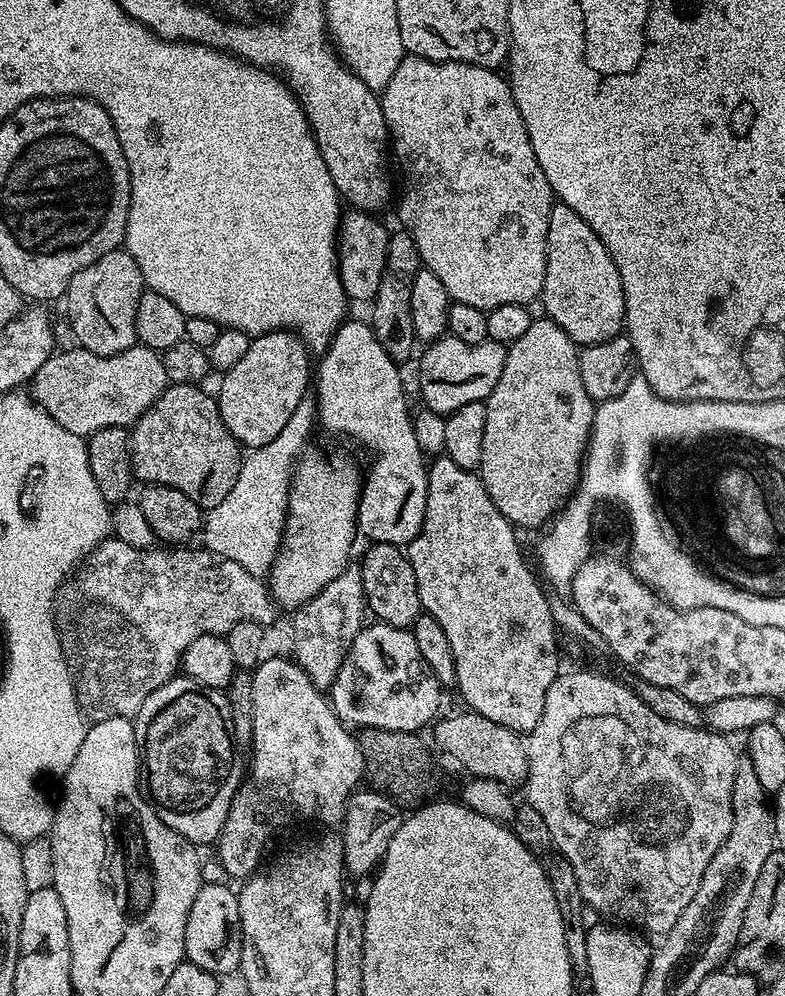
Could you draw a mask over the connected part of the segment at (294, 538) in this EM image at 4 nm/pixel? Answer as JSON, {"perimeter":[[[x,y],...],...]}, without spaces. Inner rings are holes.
{"perimeter":[[[305,451],[303,455],[297,459],[296,467],[292,473],[292,487],[288,490],[288,517],[284,523],[284,536],[280,540],[280,547],[276,550],[276,557],[272,563],[272,569],[269,570],[266,583],[268,585],[268,592],[274,597],[277,605],[281,609],[290,608],[289,610],[297,610],[302,607],[304,603],[310,602],[316,594],[324,586],[329,585],[330,582],[334,581],[346,567],[349,566],[350,561],[353,559],[352,556],[352,543],[355,542],[356,536],[358,537],[358,525],[356,522],[356,515],[358,514],[358,502],[360,501],[360,489],[362,487],[362,476],[361,473],[356,473],[356,468],[348,460],[343,460],[342,457],[336,456],[331,460],[328,456],[323,456],[320,452]]]}

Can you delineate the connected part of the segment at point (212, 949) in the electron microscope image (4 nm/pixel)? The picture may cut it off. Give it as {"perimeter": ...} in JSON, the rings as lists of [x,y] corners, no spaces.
{"perimeter":[[[201,883],[198,898],[190,906],[190,918],[186,918],[184,954],[187,963],[202,966],[202,970],[224,978],[240,967],[242,958],[242,922],[238,914],[238,895],[228,889],[227,883]]]}

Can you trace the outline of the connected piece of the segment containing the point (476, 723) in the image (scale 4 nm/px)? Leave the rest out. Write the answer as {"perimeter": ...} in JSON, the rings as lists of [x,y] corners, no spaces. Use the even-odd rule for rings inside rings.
{"perimeter":[[[463,711],[457,716],[441,715],[431,725],[430,733],[437,744],[435,747],[453,756],[473,777],[492,779],[508,788],[518,783],[521,785],[527,779],[529,770],[527,745],[521,733],[498,726],[498,722],[490,722],[490,718],[482,718],[482,714],[477,712]]]}

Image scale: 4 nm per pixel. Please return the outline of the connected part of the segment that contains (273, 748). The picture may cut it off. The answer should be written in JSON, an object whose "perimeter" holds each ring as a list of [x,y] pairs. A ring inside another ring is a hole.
{"perimeter":[[[270,656],[261,659],[252,672],[252,769],[247,769],[247,779],[236,789],[220,839],[214,845],[226,874],[236,882],[247,880],[261,867],[268,839],[295,816],[339,825],[348,797],[364,776],[359,739],[348,733],[349,725],[338,718],[331,699],[316,688],[295,659]]]}

